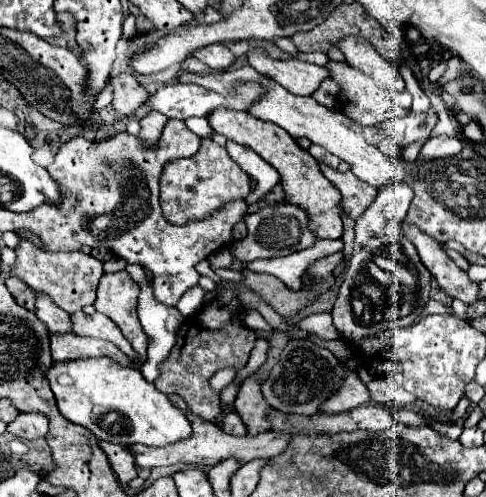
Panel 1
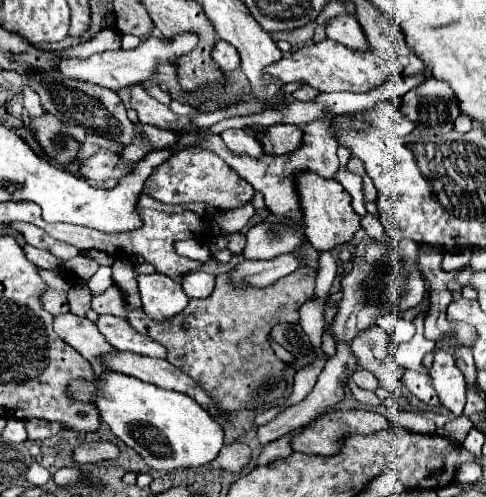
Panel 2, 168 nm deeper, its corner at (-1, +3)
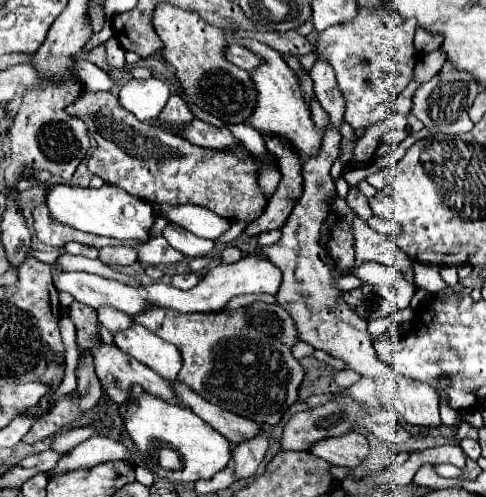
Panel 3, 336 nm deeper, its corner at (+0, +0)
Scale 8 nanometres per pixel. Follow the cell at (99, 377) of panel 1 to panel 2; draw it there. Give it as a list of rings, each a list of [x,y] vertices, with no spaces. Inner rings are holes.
[[[107,372],[93,380],[73,380],[67,386],[67,396],[75,402],[95,406],[101,422],[155,470],[197,468],[215,460],[223,448],[221,426],[183,392],[165,390],[127,374]]]

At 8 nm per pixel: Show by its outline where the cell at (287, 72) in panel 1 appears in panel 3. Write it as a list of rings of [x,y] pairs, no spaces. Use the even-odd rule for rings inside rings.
[[[310,101],[310,111],[312,111],[312,119],[314,119],[316,127],[324,131],[324,129],[330,125],[330,117],[328,117],[328,113],[318,105],[318,101]]]

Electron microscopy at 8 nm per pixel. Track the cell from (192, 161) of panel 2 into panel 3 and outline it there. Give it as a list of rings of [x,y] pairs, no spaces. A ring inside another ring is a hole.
[[[108,91],[82,93],[82,97],[74,105],[70,105],[70,113],[74,113],[76,117],[82,117],[88,123],[88,131],[96,135],[96,143],[98,143],[96,155],[92,155],[88,159],[88,169],[92,175],[102,177],[104,183],[118,185],[126,193],[130,193],[138,199],[144,199],[152,205],[192,203],[192,205],[206,207],[206,209],[218,213],[220,217],[226,217],[232,221],[250,223],[264,213],[268,199],[266,199],[262,187],[258,185],[258,175],[264,165],[278,165],[278,161],[272,153],[266,153],[264,159],[260,159],[260,157],[254,157],[244,145],[238,145],[236,149],[206,149],[206,147],[192,145],[190,141],[186,141],[178,135],[164,133],[154,123],[138,121],[132,113],[126,113],[126,109],[122,109],[118,105],[118,99]]]

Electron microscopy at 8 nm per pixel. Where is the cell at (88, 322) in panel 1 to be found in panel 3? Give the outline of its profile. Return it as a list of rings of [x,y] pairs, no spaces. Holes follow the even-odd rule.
[[[132,323],[126,331],[116,333],[114,343],[124,353],[148,365],[152,371],[156,371],[166,381],[174,381],[178,371],[182,369],[180,351],[172,343],[160,339],[158,335],[154,335],[152,331],[148,331],[146,327],[138,323]]]

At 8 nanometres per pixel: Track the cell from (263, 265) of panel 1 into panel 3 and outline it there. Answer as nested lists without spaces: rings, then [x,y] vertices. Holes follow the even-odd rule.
[[[246,255],[238,263],[218,265],[214,269],[210,269],[196,287],[186,289],[186,291],[176,289],[172,285],[164,285],[164,283],[154,283],[154,285],[144,287],[144,285],[128,285],[128,283],[122,283],[116,279],[106,279],[102,275],[86,273],[86,271],[60,271],[58,267],[54,269],[54,263],[52,263],[52,281],[58,291],[70,293],[76,301],[80,301],[92,309],[110,307],[110,309],[122,311],[130,319],[134,319],[148,307],[172,309],[178,313],[214,313],[214,311],[220,311],[236,295],[244,295],[244,293],[276,295],[278,287],[282,283],[282,273],[274,263],[254,257],[254,255]]]

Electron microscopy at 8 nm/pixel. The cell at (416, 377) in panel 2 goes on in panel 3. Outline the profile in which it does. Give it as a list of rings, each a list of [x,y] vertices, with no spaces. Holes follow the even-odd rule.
[[[440,401],[440,417],[442,417],[442,423],[450,427],[456,427],[462,423],[462,417],[454,409],[450,409],[444,401]]]

